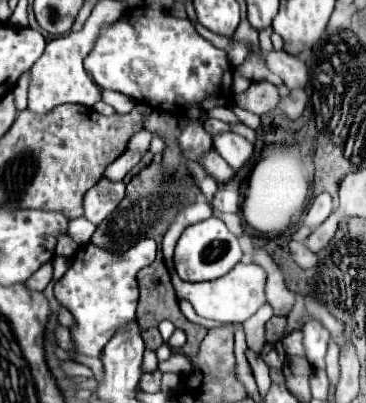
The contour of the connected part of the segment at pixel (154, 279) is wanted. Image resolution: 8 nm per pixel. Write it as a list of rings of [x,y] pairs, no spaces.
[[[161,255],[155,259],[155,263],[143,267],[137,273],[137,281],[141,291],[137,307],[137,323],[141,327],[145,345],[155,351],[161,345],[157,325],[163,319],[185,319],[185,315],[179,311],[179,303]]]

